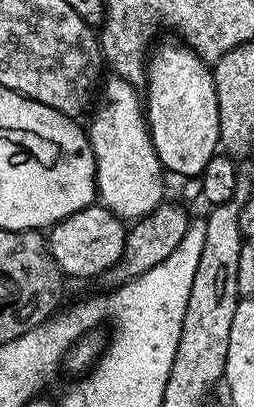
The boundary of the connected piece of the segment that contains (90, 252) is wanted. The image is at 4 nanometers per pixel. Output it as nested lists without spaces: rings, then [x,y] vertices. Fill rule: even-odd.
[[[95,202],[89,208],[58,221],[49,229],[50,253],[54,261],[58,263],[58,269],[67,277],[94,276],[98,278],[122,256],[126,229],[127,225],[119,217],[107,208],[103,208],[101,203]]]

